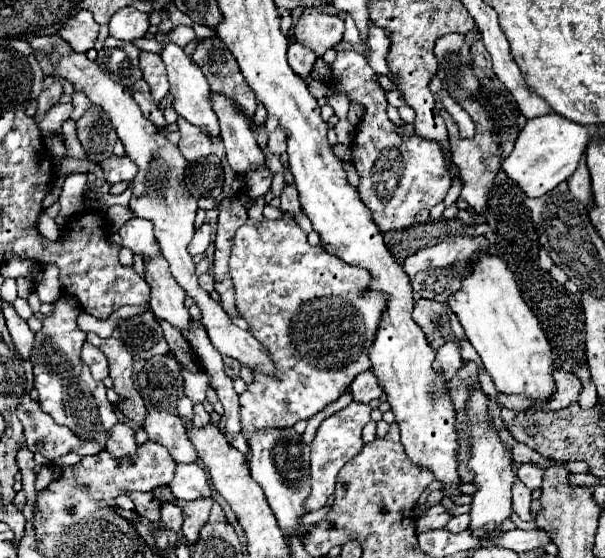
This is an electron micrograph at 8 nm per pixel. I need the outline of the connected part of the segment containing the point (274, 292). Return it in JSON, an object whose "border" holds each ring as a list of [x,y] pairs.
{"border":[[[283,212],[277,220],[263,218],[255,222],[247,218],[247,224],[233,236],[229,272],[235,284],[237,312],[247,320],[249,332],[267,348],[275,366],[273,376],[251,370],[253,382],[247,384],[247,390],[239,396],[245,438],[259,428],[285,428],[311,418],[335,402],[359,372],[371,368],[369,350],[387,308],[387,294],[369,288],[371,274],[365,268],[345,264],[321,246],[311,246],[307,234],[289,212]]]}

